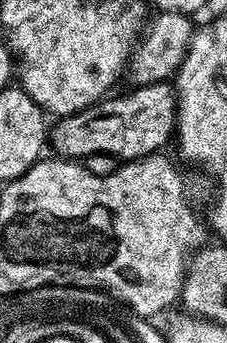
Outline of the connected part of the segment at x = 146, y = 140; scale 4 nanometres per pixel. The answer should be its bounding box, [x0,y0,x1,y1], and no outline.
[51,82,177,162]

